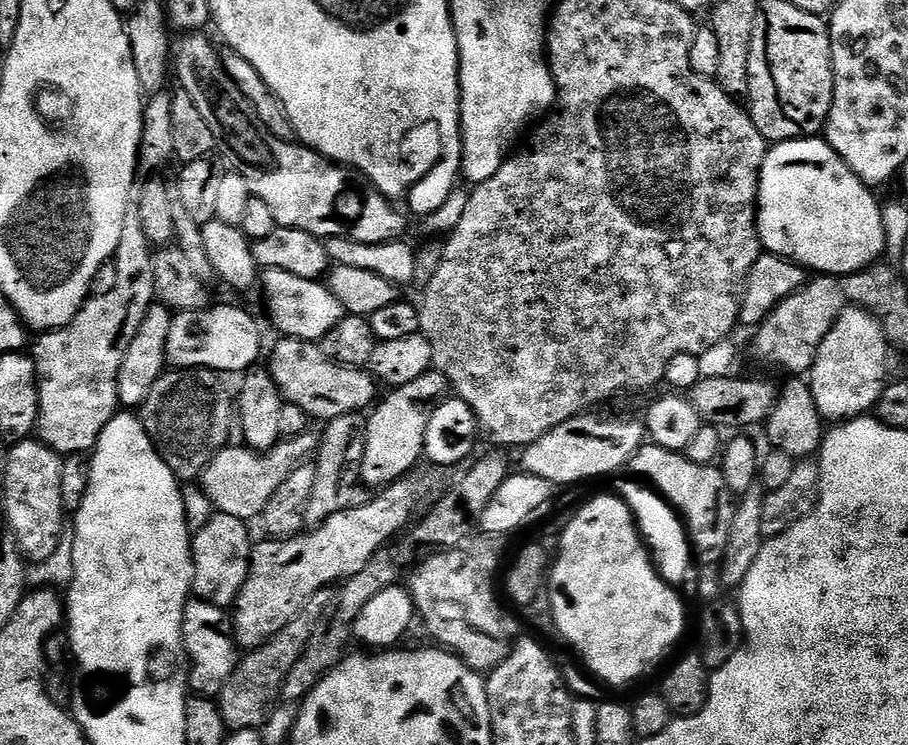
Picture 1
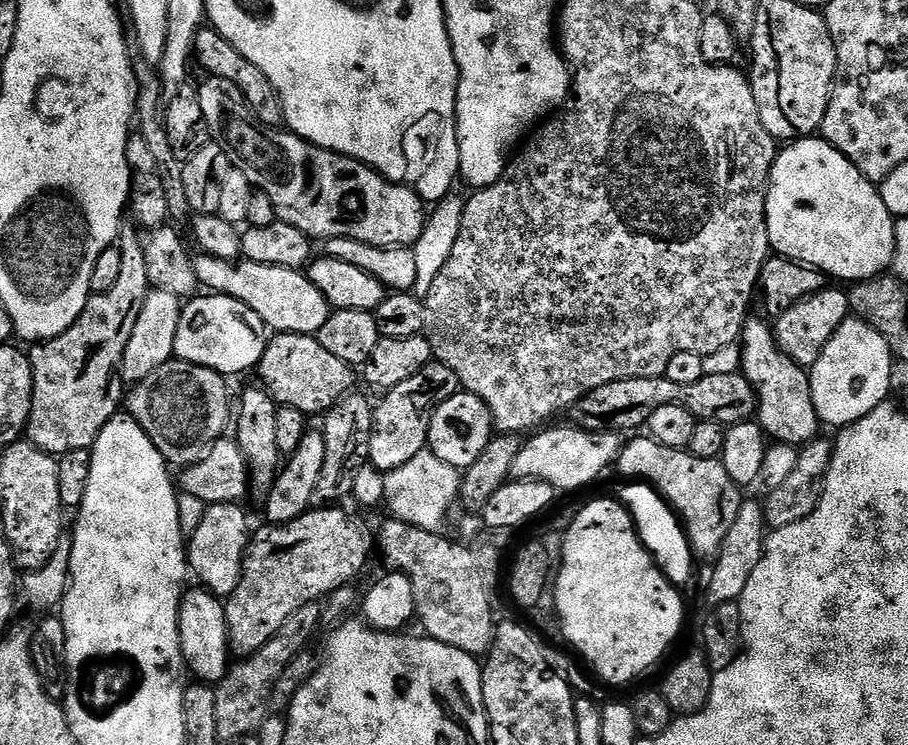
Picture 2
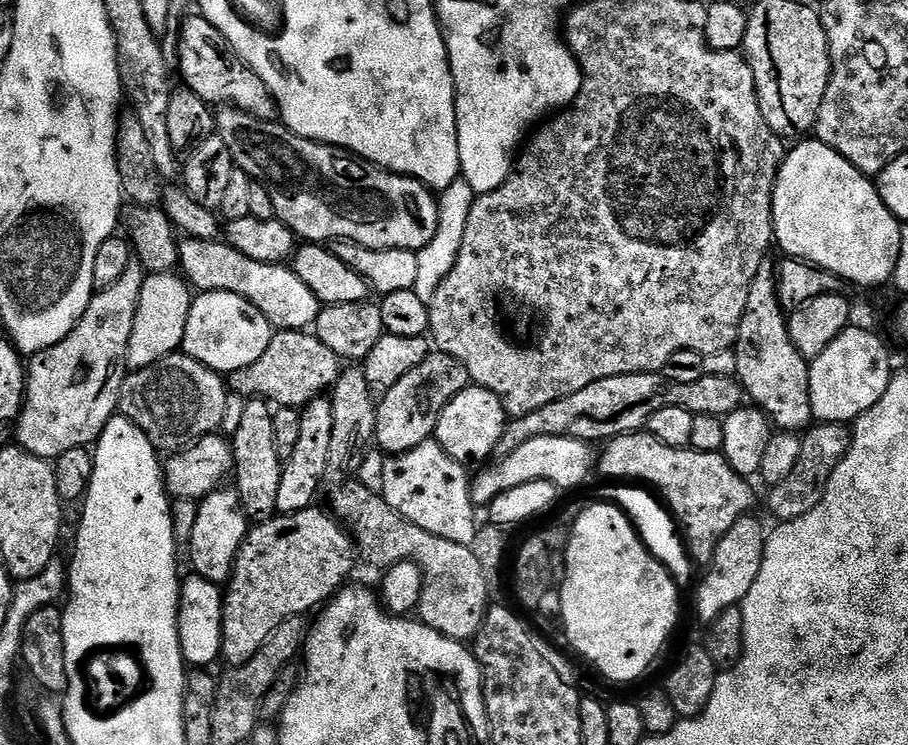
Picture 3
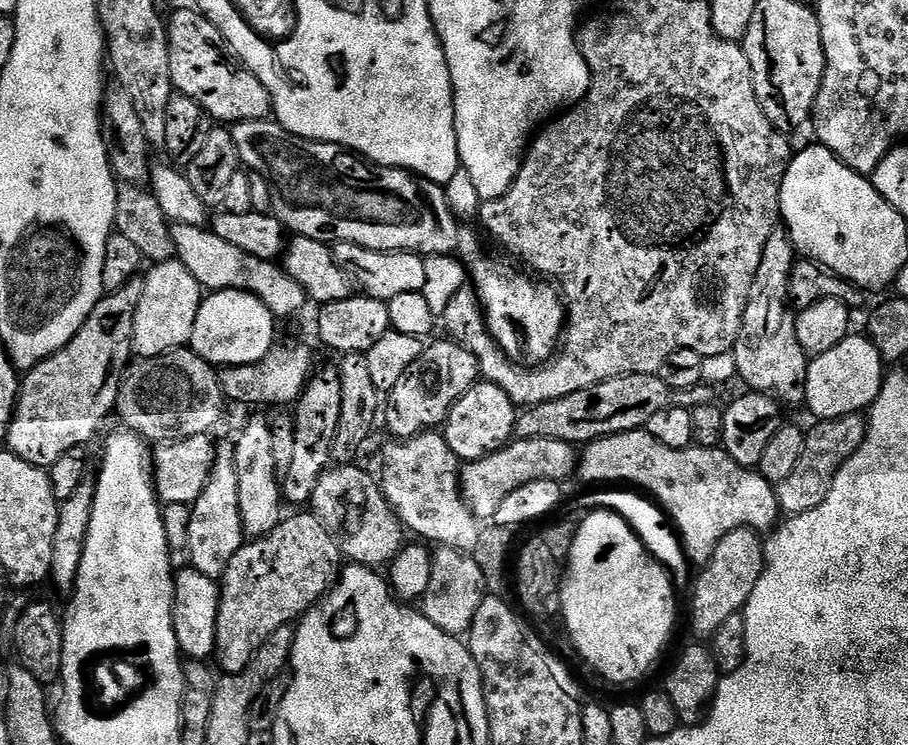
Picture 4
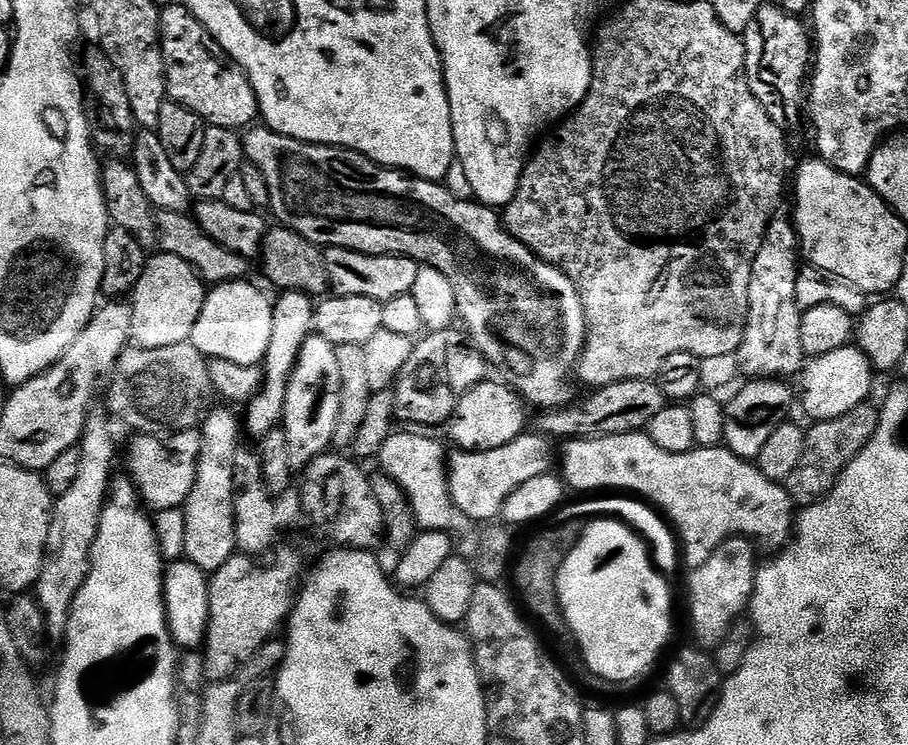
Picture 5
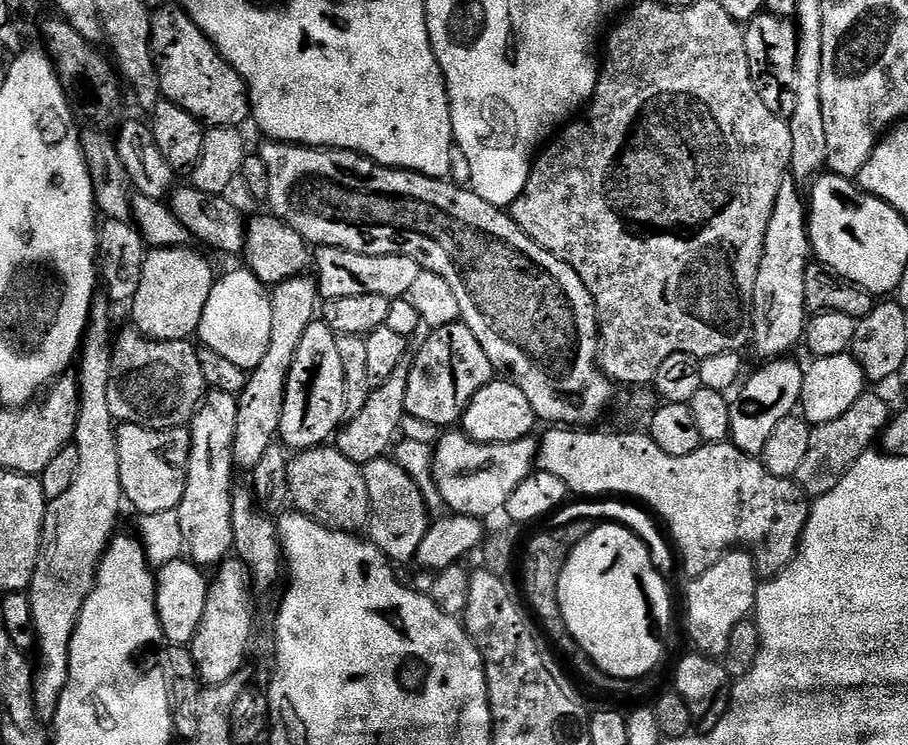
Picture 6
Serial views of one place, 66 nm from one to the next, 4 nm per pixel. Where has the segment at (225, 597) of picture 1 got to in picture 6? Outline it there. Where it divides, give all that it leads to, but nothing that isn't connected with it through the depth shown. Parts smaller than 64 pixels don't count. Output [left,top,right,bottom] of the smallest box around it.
[178,391,238,565]

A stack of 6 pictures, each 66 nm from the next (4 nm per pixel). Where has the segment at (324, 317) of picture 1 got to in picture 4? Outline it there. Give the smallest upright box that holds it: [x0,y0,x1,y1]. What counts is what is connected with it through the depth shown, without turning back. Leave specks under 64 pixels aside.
[171,224,306,318]

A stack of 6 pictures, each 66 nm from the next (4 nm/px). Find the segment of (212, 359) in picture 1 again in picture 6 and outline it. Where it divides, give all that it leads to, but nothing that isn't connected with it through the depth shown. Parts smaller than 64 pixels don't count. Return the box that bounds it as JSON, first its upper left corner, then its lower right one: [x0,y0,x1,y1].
[199,270,271,370]

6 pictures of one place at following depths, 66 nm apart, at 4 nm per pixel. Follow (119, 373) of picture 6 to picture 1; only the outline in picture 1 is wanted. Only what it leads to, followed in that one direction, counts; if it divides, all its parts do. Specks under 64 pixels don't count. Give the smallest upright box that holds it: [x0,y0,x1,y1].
[138,368,234,482]

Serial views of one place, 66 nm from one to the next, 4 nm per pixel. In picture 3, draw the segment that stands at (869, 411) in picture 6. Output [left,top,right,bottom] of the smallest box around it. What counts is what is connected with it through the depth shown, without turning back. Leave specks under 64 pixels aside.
[768,423,852,522]

